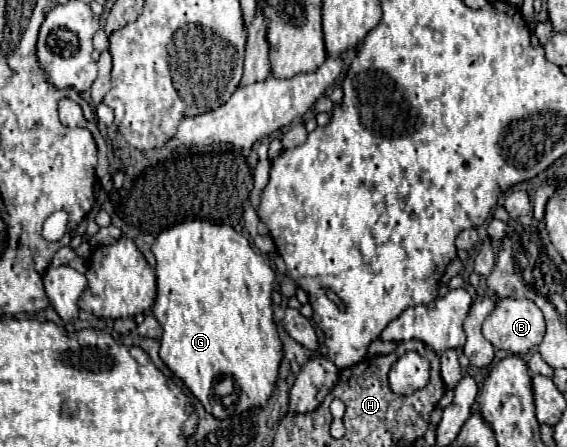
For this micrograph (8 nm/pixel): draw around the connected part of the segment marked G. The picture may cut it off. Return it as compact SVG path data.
M185 221L185 223L179 223L179 225L159 233L159 237L155 239L155 245L153 245L153 255L157 259L157 299L155 299L155 305L153 305L153 315L157 317L159 325L163 327L159 357L189 387L189 391L201 401L205 411L209 415L213 415L215 419L229 419L229 417L241 415L245 411L261 411L263 405L269 401L273 389L275 389L277 377L279 377L279 365L281 365L281 359L283 359L283 343L279 339L279 331L277 331L277 325L273 321L271 293L273 293L275 273L273 273L269 261L263 255L255 253L251 249L247 237L237 233L233 227L213 225L213 223L207 223L207 221Z

